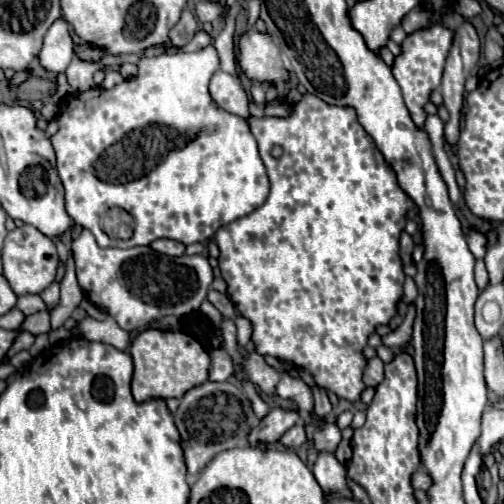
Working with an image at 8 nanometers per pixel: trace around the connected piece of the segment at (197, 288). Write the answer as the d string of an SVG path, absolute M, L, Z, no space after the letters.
M82 230L82 234L70 244L70 252L74 256L76 264L76 276L78 284L84 290L86 298L102 308L106 314L110 314L120 328L134 332L142 330L154 322L158 322L164 316L188 316L198 312L202 300L206 298L206 292L212 284L212 268L208 260L200 254L196 256L166 256L160 252L154 252L150 246L134 246L134 248L100 248L92 236L90 230Z

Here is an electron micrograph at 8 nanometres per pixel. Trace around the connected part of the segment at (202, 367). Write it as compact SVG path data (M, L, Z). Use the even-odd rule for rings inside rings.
M146 328L132 340L130 356L134 360L132 396L136 402L150 398L182 398L190 388L208 380L210 356L200 338L186 330Z

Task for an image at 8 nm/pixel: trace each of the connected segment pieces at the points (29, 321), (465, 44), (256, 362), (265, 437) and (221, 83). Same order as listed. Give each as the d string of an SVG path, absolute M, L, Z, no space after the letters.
M42 310L42 312L36 312L36 314L28 316L22 324L22 330L28 330L32 334L50 332L50 314L46 310Z
M464 22L454 36L440 92L444 96L444 106L450 112L450 120L444 126L444 140L452 148L452 152L458 152L458 136L460 136L460 120L462 120L462 106L464 106L464 82L470 76L472 68L476 66L480 56L480 40L470 22Z
M256 352L248 354L246 360L244 360L244 368L246 368L250 380L252 380L260 390L264 390L266 394L274 394L280 374L278 374L274 368L270 368L260 354L256 354Z
M274 408L270 410L260 424L248 434L248 442L250 444L270 444L270 442L278 442L280 436L292 428L298 422L298 412L296 410L282 410L282 408Z
M218 70L210 80L210 94L214 102L226 112L232 112L242 118L248 116L248 96L234 76Z

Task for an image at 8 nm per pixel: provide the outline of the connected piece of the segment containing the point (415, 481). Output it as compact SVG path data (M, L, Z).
M418 468L418 470L412 474L412 488L416 488L416 490L426 490L430 484L432 484L432 480L428 478L428 474L424 474L422 468Z

